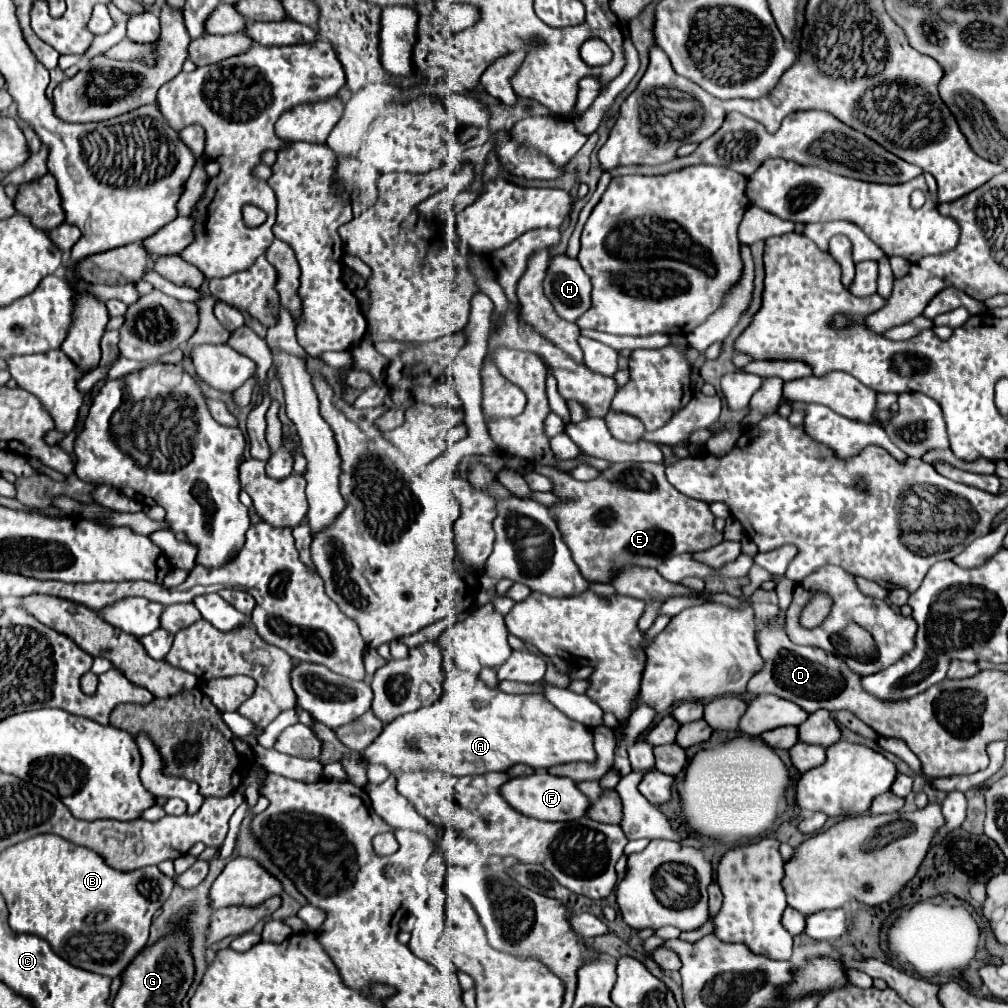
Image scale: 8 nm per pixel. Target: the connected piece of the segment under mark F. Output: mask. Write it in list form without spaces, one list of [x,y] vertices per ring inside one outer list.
[[[545,769],[536,771],[530,776],[510,778],[506,784],[500,786],[500,794],[504,794],[504,800],[508,800],[508,804],[512,808],[516,808],[524,816],[532,816],[538,820],[560,820],[560,822],[564,822],[564,820],[576,820],[576,818],[584,816],[590,802],[576,788],[576,784],[570,778],[552,776]]]

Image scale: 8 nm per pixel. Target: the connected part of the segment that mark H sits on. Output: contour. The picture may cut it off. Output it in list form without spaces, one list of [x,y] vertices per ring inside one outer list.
[[[568,254],[550,256],[544,294],[564,320],[576,322],[576,318],[590,308],[590,290],[590,278],[576,258],[570,258]]]

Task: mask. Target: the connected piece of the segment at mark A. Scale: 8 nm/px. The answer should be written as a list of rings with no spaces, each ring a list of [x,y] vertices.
[[[460,670],[448,672],[442,686],[442,698],[436,700],[432,706],[398,716],[396,720],[386,724],[382,734],[362,752],[362,760],[366,764],[382,764],[394,774],[438,770],[452,776],[506,772],[514,764],[552,768],[566,762],[596,762],[592,728],[570,720],[542,694],[506,694],[498,688],[488,688],[478,676],[470,676]]]

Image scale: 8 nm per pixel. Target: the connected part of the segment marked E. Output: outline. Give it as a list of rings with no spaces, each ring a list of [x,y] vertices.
[[[536,464],[534,470],[548,476],[556,484],[556,488],[552,488],[552,494],[556,494],[560,500],[550,506],[550,512],[558,522],[562,540],[568,544],[572,552],[572,560],[576,562],[576,566],[588,582],[610,584],[612,572],[618,568],[626,568],[628,564],[656,568],[660,566],[660,560],[668,560],[684,552],[708,550],[722,542],[722,534],[714,530],[714,516],[708,510],[708,504],[676,492],[676,488],[672,488],[672,484],[666,480],[664,464],[610,464],[606,470],[600,472],[600,476],[596,476],[596,480],[588,482],[578,482],[572,476],[564,476],[564,472],[556,472],[556,468],[544,468],[544,464]]]

